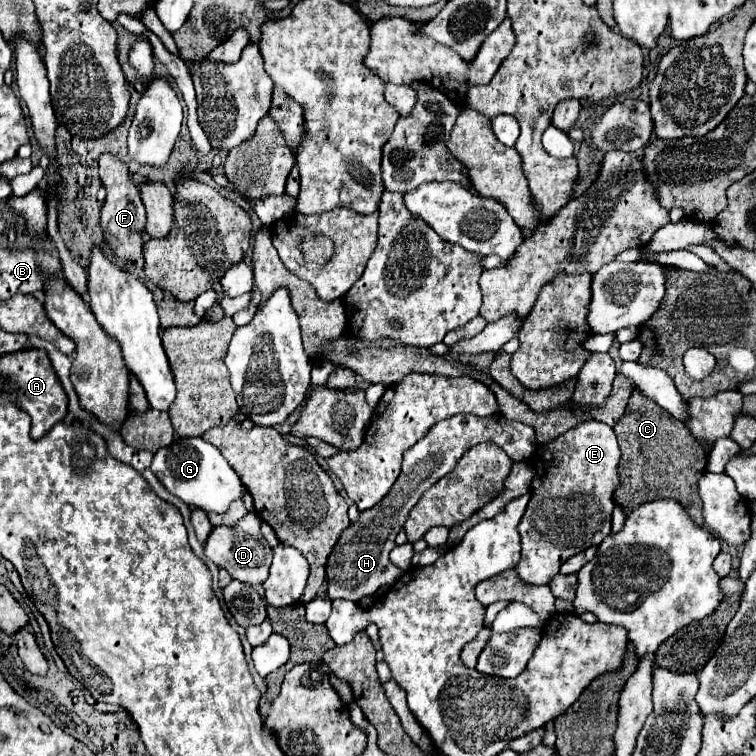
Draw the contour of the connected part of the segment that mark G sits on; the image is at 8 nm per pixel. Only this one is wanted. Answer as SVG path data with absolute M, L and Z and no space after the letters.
M201 437L175 439L169 447L159 449L151 463L151 471L171 495L205 513L225 513L229 505L243 495L241 481L235 475L233 467L211 443Z

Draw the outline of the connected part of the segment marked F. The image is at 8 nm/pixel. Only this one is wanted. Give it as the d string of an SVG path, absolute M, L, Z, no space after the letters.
M113 155L99 157L99 175L107 189L107 197L101 209L101 229L105 241L123 263L135 263L143 257L143 233L145 233L145 207L139 197L139 189L129 181L129 171L123 161Z

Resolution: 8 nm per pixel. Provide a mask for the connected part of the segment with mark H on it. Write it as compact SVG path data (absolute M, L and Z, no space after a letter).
M501 413L481 419L475 415L455 415L445 421L439 421L421 441L417 441L405 455L403 455L403 467L401 475L397 477L391 491L385 495L381 503L377 503L367 513L361 513L359 521L349 525L347 531L343 531L341 539L337 541L331 557L327 559L327 595L329 599L349 599L359 601L361 597L371 597L379 587L393 587L397 579L403 577L403 569L395 567L389 561L389 553L395 547L395 537L401 531L403 523L409 517L409 511L417 505L421 495L435 485L441 477L445 477L449 471L455 469L463 453L483 441L497 443L507 455L511 455L513 461L531 459L537 443L535 443L535 431L529 425L523 425L519 421L509 421Z

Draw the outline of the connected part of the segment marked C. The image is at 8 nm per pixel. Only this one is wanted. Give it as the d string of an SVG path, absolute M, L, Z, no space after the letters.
M633 389L625 415L613 427L617 433L621 461L619 477L621 485L615 491L615 503L631 513L635 507L655 501L655 499L675 499L679 501L695 525L703 527L701 499L697 495L697 483L707 467L707 455L699 443L691 437L687 427L675 419L669 411L659 407L655 401L647 399L643 393Z

